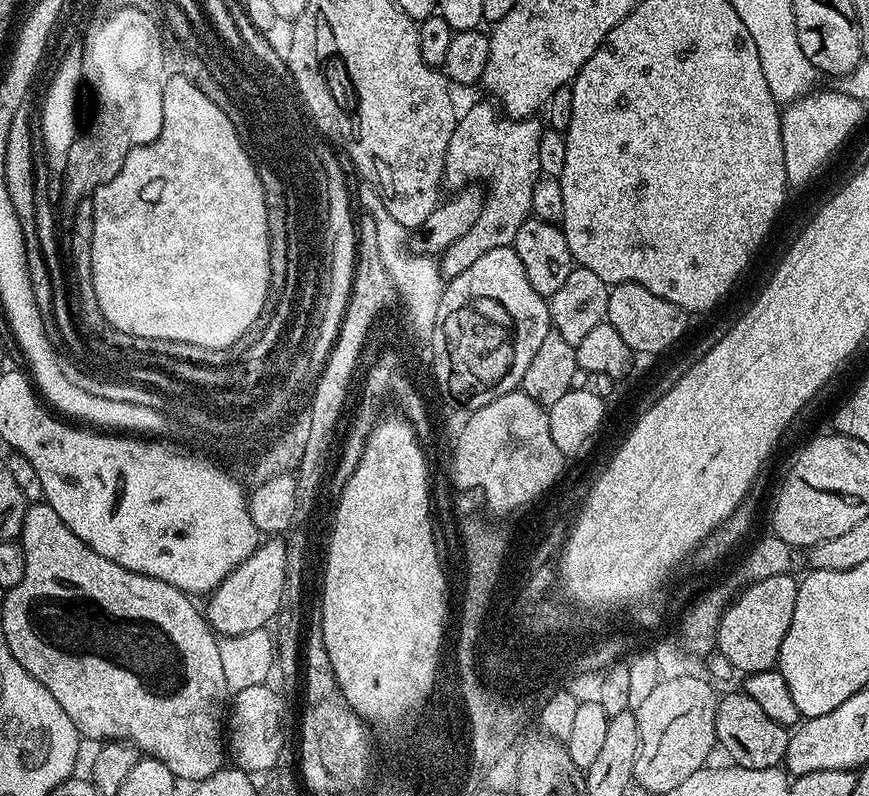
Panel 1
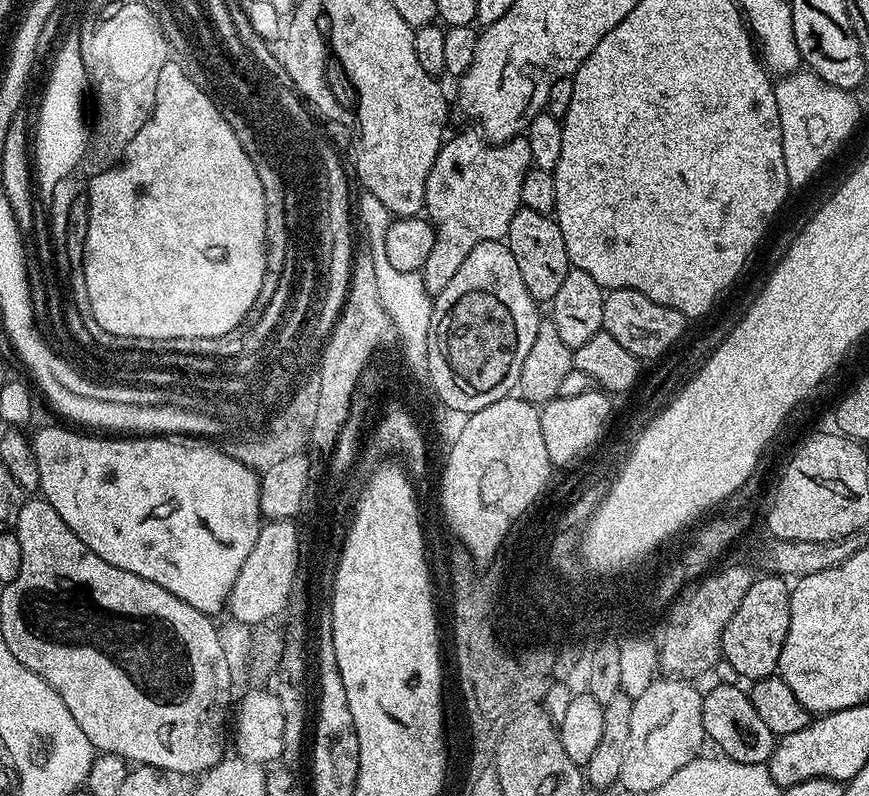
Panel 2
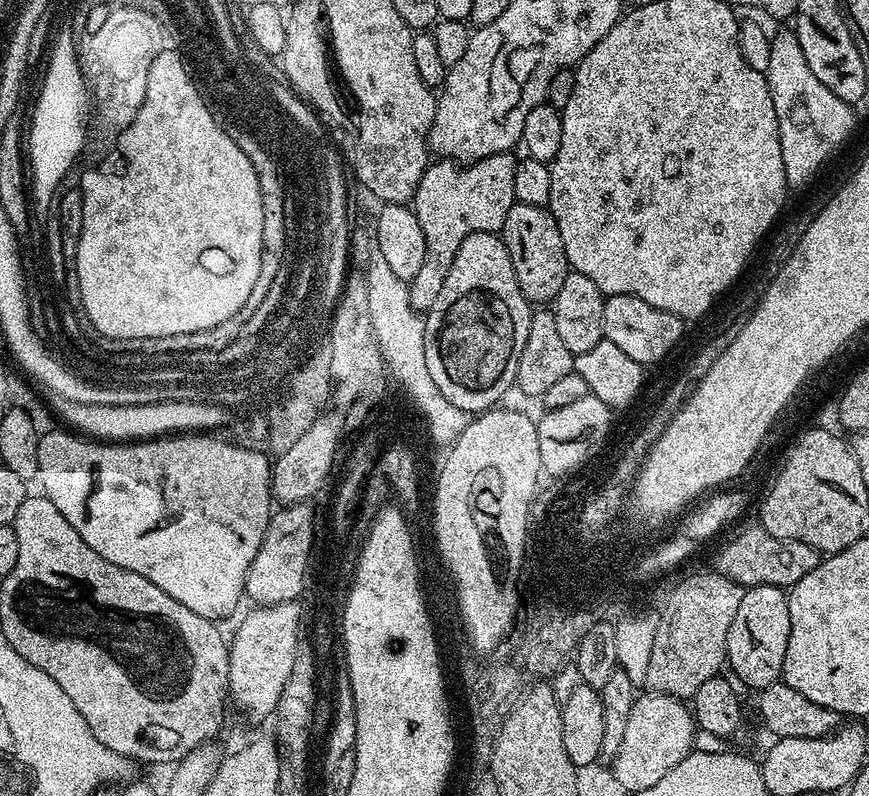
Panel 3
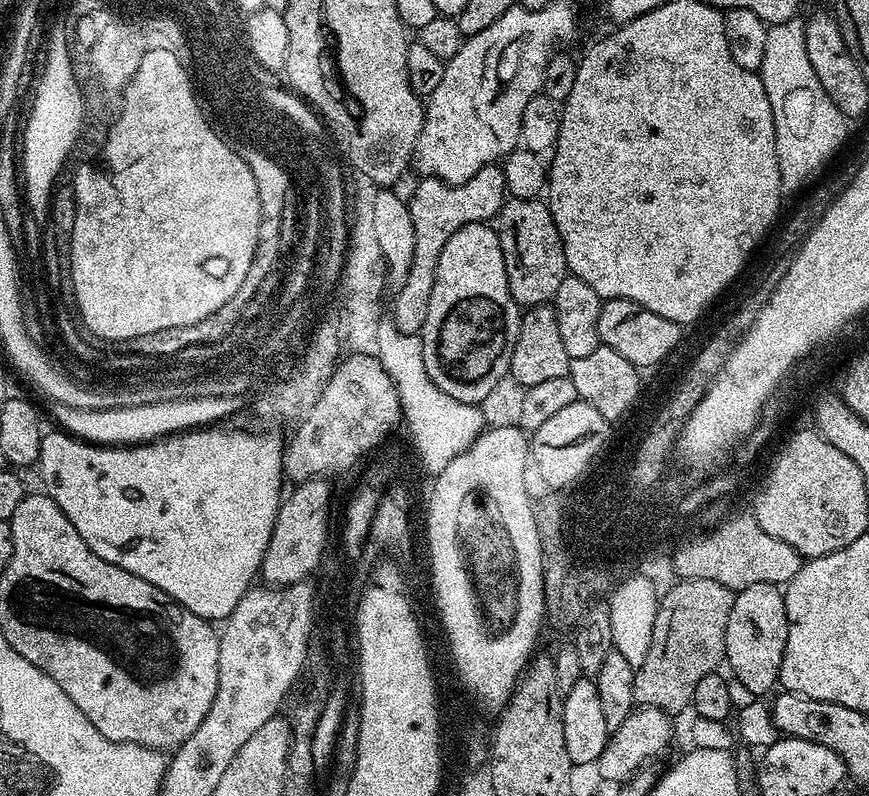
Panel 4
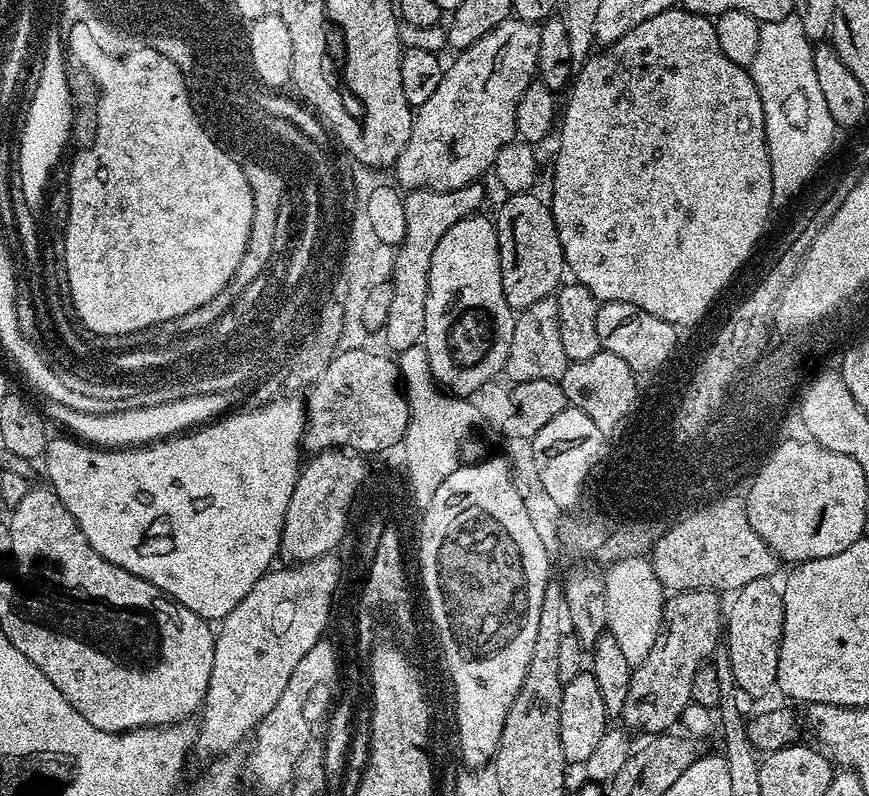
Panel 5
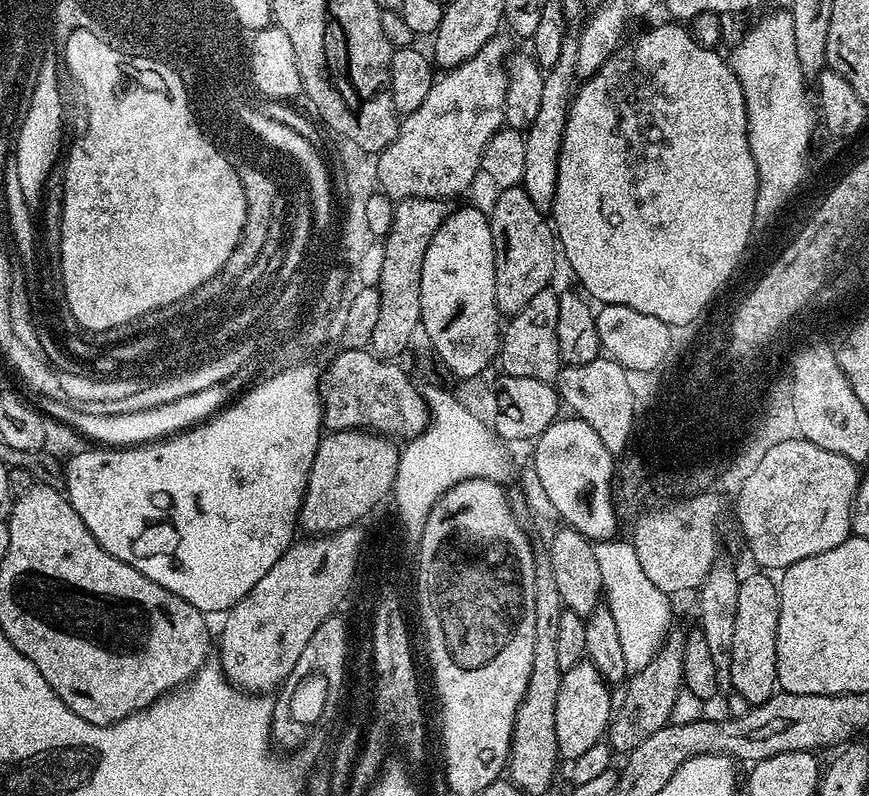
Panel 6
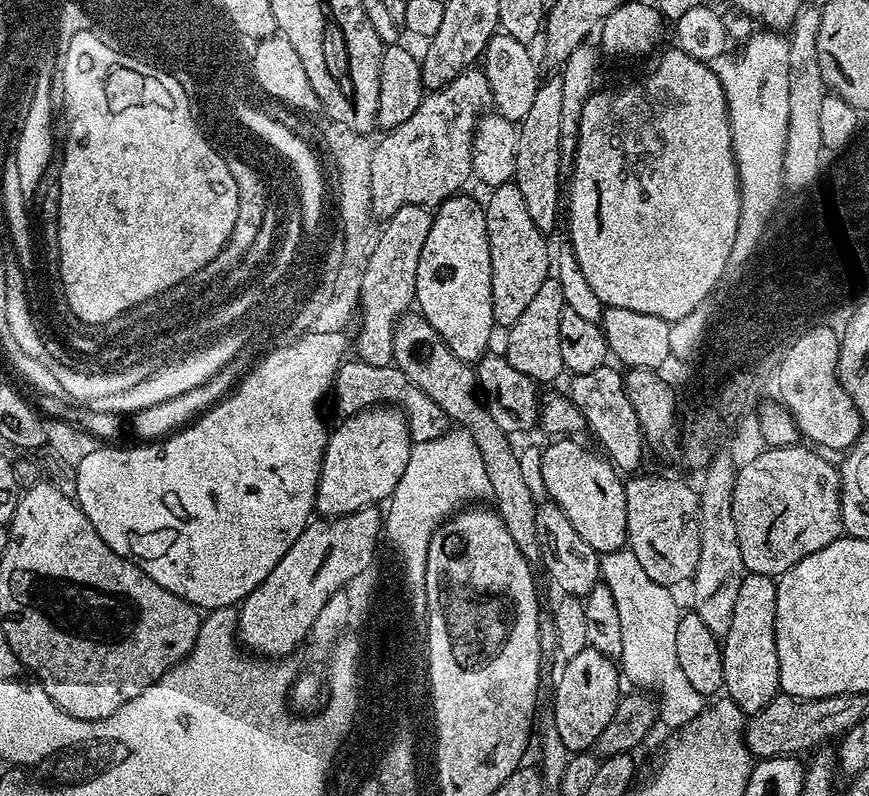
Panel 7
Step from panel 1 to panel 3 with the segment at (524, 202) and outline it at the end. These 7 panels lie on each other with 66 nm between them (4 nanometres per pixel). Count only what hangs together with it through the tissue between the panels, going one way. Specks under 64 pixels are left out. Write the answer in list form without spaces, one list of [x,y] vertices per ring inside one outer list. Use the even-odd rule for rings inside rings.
[[[503,152],[487,156],[481,160],[474,160],[461,166],[457,161],[437,159],[429,163],[418,182],[416,192],[412,195],[410,207],[412,213],[418,218],[418,226],[422,226],[422,238],[426,238],[426,258],[422,258],[422,266],[418,274],[408,284],[408,297],[410,306],[421,314],[427,314],[430,306],[438,299],[442,291],[442,282],[446,282],[446,274],[450,274],[450,266],[454,262],[454,254],[458,254],[458,246],[475,232],[499,233],[506,222],[506,214],[510,214],[510,206],[517,203],[514,194],[514,170],[518,160],[512,152]]]

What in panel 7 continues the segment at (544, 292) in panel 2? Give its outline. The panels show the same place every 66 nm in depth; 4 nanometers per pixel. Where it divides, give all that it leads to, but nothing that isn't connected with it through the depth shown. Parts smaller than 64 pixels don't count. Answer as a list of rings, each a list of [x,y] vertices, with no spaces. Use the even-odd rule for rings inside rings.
[[[509,182],[491,189],[487,193],[488,200],[484,204],[486,214],[486,234],[490,242],[490,266],[492,267],[492,309],[497,325],[511,326],[518,322],[522,310],[526,310],[526,305],[534,298],[534,293],[540,289],[542,282],[550,278],[550,244],[546,241],[545,233],[534,226],[534,221],[530,219],[530,213],[526,210],[526,202],[522,199],[522,190],[518,190],[515,182]]]

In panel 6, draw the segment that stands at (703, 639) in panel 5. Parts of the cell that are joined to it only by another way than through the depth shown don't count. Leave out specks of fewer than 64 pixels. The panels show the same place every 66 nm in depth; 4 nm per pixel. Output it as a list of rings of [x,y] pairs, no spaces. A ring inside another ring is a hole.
[[[669,635],[664,645],[654,654],[649,665],[642,670],[631,673],[623,685],[624,697],[619,697],[612,713],[612,723],[608,725],[606,743],[613,753],[627,754],[633,752],[654,730],[662,730],[672,718],[674,702],[678,702],[684,688],[684,670],[682,654],[686,640],[683,635]]]

